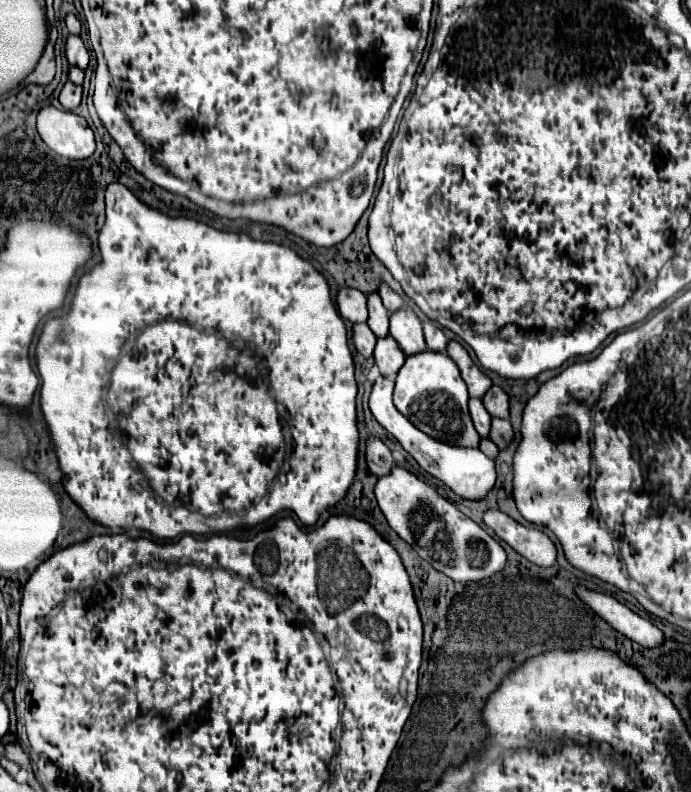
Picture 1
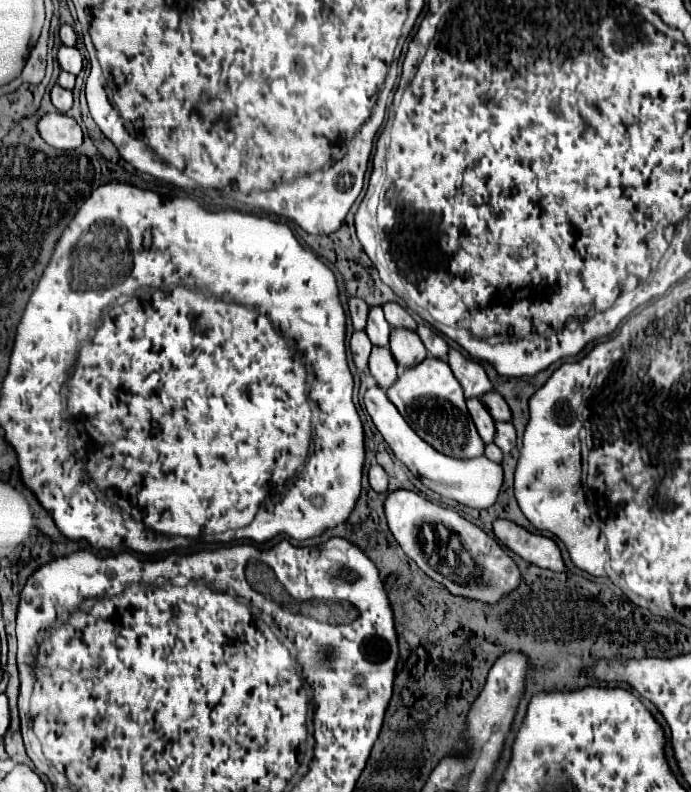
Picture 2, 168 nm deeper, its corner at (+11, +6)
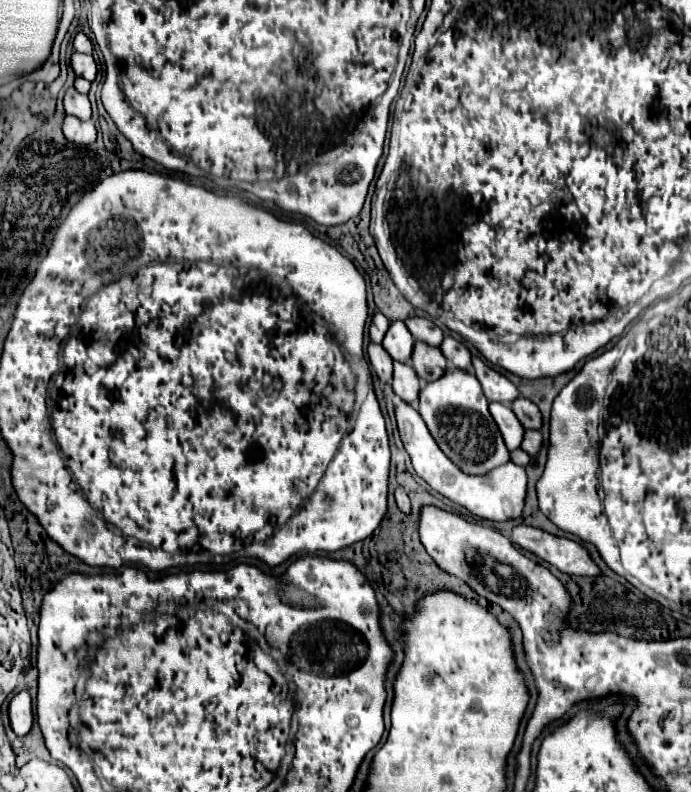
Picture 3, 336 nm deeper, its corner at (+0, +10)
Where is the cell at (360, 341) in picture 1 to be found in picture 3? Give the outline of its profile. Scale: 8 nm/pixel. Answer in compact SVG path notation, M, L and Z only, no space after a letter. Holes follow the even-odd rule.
M370 343L368 345L368 357L370 357L370 363L376 371L376 375L380 377L382 383L390 383L392 381L392 357L388 357L386 349L382 345L376 345L376 343Z

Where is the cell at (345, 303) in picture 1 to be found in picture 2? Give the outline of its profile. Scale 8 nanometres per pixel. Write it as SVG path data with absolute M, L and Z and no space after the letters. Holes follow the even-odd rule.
M349 297L347 305L349 305L349 315L351 315L351 321L353 321L353 327L355 329L365 329L369 305L363 299L357 299L357 297Z

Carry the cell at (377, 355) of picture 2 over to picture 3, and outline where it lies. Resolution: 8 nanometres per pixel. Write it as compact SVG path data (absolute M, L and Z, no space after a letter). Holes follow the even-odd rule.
M394 363L394 393L404 399L408 405L418 405L418 395L422 389L420 379L416 377L416 371L410 365Z

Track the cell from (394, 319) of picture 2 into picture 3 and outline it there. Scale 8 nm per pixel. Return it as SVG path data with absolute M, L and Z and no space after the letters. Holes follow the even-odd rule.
M424 317L408 319L406 327L416 337L416 341L422 341L422 343L428 343L428 345L434 345L434 347L440 347L440 343L444 339L442 329L434 321L424 319Z

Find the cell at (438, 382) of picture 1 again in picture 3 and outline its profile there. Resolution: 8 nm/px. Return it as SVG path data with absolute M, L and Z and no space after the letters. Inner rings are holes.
M448 367L444 377L428 383L422 389L418 413L422 415L426 427L438 441L438 447L444 451L444 455L464 473L482 475L510 461L510 451L504 445L498 425L488 411L488 401L472 371Z

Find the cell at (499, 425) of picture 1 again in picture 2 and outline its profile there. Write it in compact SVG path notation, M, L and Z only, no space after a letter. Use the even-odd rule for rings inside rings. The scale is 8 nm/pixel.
M495 421L495 445L503 451L509 453L515 447L517 435L513 429L513 423L509 421Z

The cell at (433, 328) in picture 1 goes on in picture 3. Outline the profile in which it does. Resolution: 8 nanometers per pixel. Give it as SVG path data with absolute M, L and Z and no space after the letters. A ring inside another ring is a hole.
M446 337L440 345L444 357L458 369L472 369L472 353L468 351L468 347L460 341L456 341L454 337Z

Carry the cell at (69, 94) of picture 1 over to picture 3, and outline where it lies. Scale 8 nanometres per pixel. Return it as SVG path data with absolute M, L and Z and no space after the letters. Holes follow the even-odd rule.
M70 87L64 95L64 109L66 109L66 115L74 115L74 117L84 119L84 121L88 121L92 117L88 95L78 93L74 87Z

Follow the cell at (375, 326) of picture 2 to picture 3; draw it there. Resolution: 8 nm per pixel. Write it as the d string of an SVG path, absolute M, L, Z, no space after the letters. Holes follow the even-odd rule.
M400 321L390 323L390 329L388 329L382 345L394 361L410 363L412 349L414 349L414 337L410 335L410 331L406 329L404 323L400 323Z

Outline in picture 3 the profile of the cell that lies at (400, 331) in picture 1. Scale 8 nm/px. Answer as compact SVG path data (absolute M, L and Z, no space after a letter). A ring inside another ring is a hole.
M416 341L414 353L412 353L412 367L422 381L430 383L444 375L448 367L448 359L442 355L438 347L430 347L430 345Z

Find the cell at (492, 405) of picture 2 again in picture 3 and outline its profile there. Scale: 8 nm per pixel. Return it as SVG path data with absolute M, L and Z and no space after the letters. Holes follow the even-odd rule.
M520 397L518 401L512 403L512 411L516 413L516 417L524 425L524 429L540 429L542 427L542 413L530 399Z

